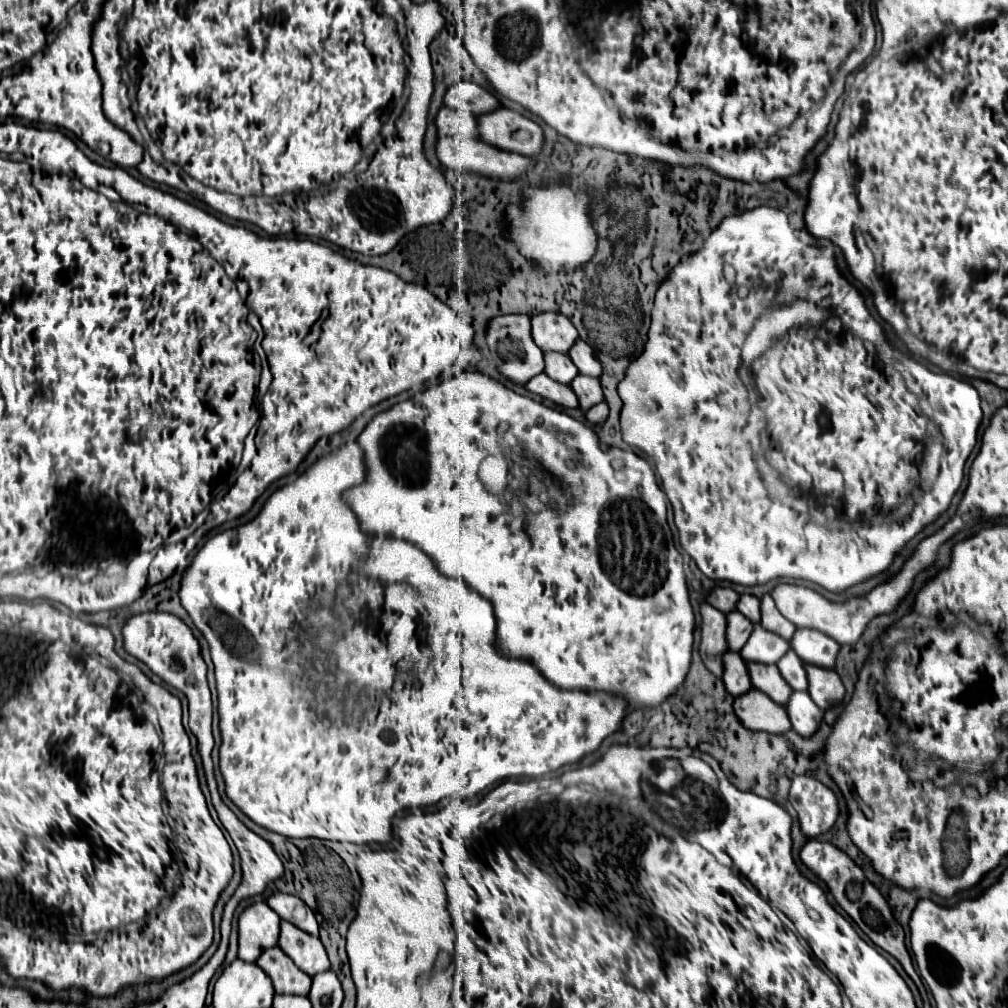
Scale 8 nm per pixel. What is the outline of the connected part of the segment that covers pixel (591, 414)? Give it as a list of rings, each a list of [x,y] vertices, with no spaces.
[[[600,402],[600,404],[596,404],[596,406],[592,406],[588,412],[586,412],[586,418],[588,418],[588,422],[592,422],[592,424],[600,424],[600,422],[604,422],[606,418],[608,418],[608,406],[606,406],[606,402]]]

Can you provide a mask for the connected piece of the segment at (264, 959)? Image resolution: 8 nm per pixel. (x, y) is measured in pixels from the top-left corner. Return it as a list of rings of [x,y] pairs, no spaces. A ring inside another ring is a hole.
[[[278,946],[266,950],[256,964],[272,978],[276,994],[298,994],[298,996],[308,996],[312,978],[302,972]]]

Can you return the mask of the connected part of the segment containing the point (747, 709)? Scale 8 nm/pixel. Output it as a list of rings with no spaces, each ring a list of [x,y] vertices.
[[[756,688],[734,700],[734,712],[738,714],[740,722],[750,730],[786,734],[792,728],[786,708],[774,704],[766,694],[758,692]]]

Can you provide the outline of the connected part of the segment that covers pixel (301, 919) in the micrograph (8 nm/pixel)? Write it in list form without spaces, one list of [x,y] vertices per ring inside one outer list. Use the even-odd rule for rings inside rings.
[[[274,892],[266,902],[280,914],[282,920],[294,922],[296,926],[300,926],[300,930],[306,930],[308,934],[318,936],[316,916],[298,896],[284,894],[284,892]]]

